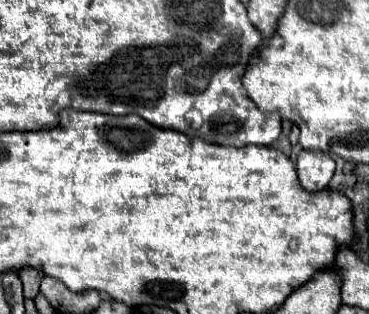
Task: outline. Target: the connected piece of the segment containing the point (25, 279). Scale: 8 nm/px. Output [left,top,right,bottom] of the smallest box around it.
[19,266,41,298]

